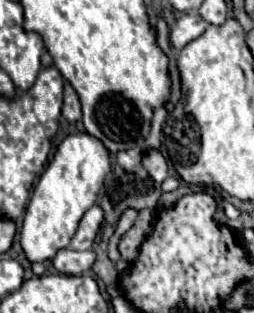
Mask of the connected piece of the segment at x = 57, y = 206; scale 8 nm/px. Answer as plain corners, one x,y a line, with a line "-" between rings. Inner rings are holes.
88,133
68,135
60,143
54,159
42,173
32,193
32,199
26,207
20,245
30,263
44,263
48,259
54,259
54,255
60,249
68,247
82,215
88,211
88,207
96,203
98,191
108,171
110,171
108,149
98,139
92,139
92,135

